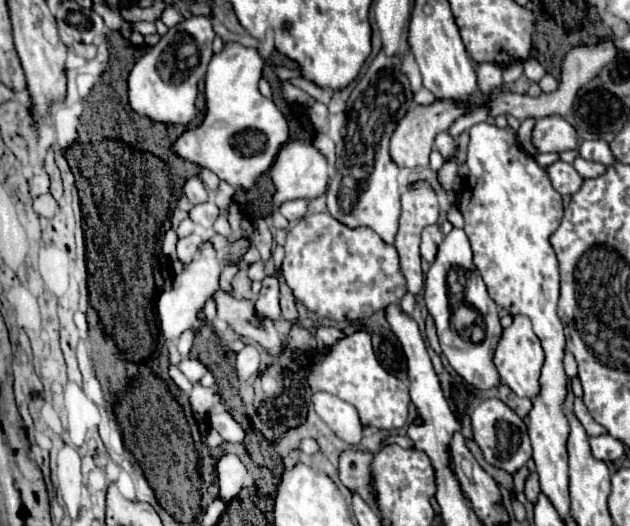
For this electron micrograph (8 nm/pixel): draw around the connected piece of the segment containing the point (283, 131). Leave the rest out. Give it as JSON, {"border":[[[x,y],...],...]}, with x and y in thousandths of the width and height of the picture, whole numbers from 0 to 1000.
{"border":[[[367,82],[332,116],[329,143],[325,143],[325,226],[297,249],[290,249],[281,268],[275,272],[275,291],[294,306],[316,314],[319,321],[338,325],[349,342],[383,357],[386,363],[397,359],[414,333],[427,325],[440,287],[459,268],[459,241],[449,215],[437,203],[432,186],[424,186],[411,177],[408,158],[414,150],[417,112],[405,93]]]}

